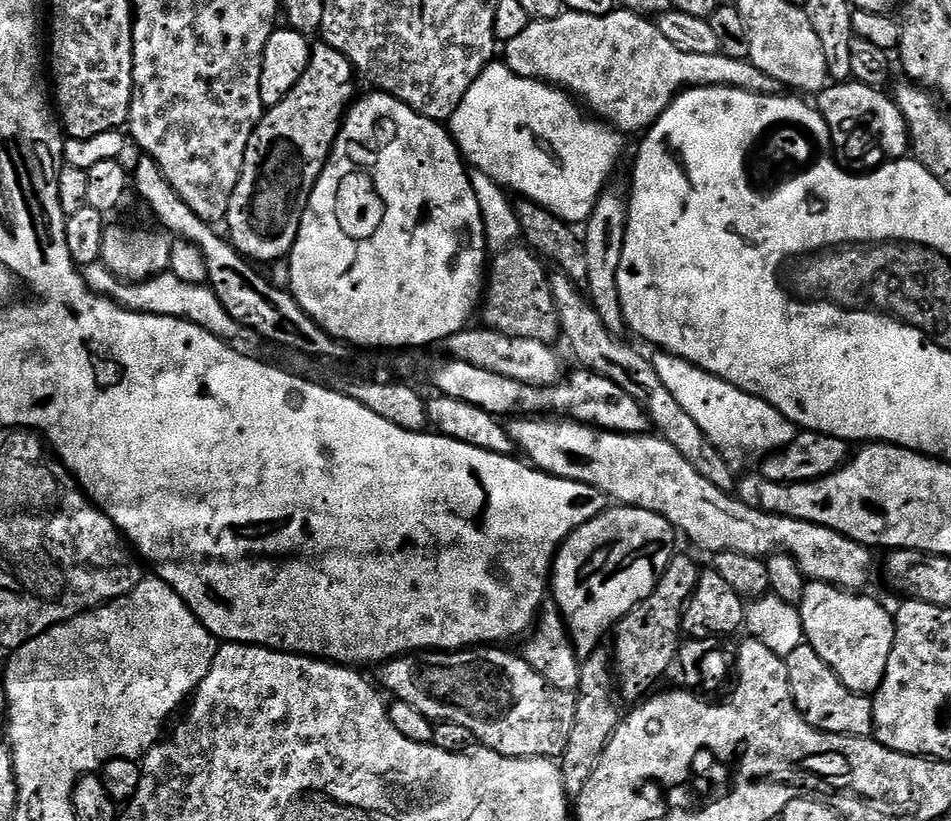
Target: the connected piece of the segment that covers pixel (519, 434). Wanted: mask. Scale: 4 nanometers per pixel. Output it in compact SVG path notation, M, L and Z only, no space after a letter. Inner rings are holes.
M567 418L516 419L511 421L513 424L507 425L508 435L515 447L525 452L523 455L533 468L550 476L594 486L606 493L609 501L617 505L650 510L672 523L677 533L684 535L685 532L698 547L705 548L708 554L730 551L767 558L779 551L786 551L795 557L802 574L809 581L821 580L849 590L867 589L864 587L872 576L873 553L865 545L821 524L778 516L771 510L765 511L763 507L751 508L750 505L735 500L735 495L718 490L714 482L706 482L706 478L702 478L702 474L698 474L698 470L694 470L694 466L690 466L690 462L686 462L686 458L682 458L682 454L678 454L678 450L674 450L674 446L670 446L670 442L659 435L629 436L626 432L606 432L603 428L592 428L588 424L580 424Z

